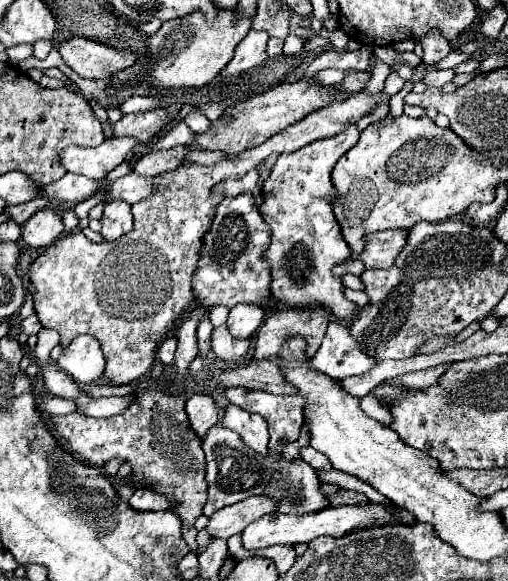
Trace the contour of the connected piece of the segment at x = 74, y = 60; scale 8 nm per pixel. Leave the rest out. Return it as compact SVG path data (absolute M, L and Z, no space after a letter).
M68 37L60 43L60 55L70 69L74 69L84 79L110 77L134 65L130 51L118 51L102 43L90 41L86 37Z

